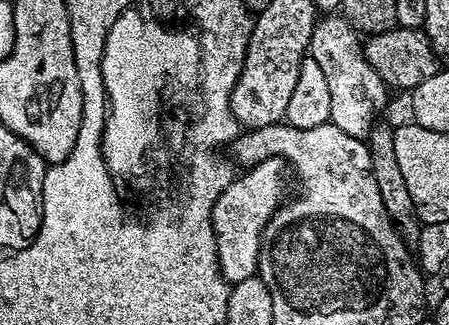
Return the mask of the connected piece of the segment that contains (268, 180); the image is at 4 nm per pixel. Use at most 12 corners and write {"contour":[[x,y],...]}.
{"contour":[[269,157],[212,207],[218,262],[231,286],[257,274],[262,232],[287,196]]}

